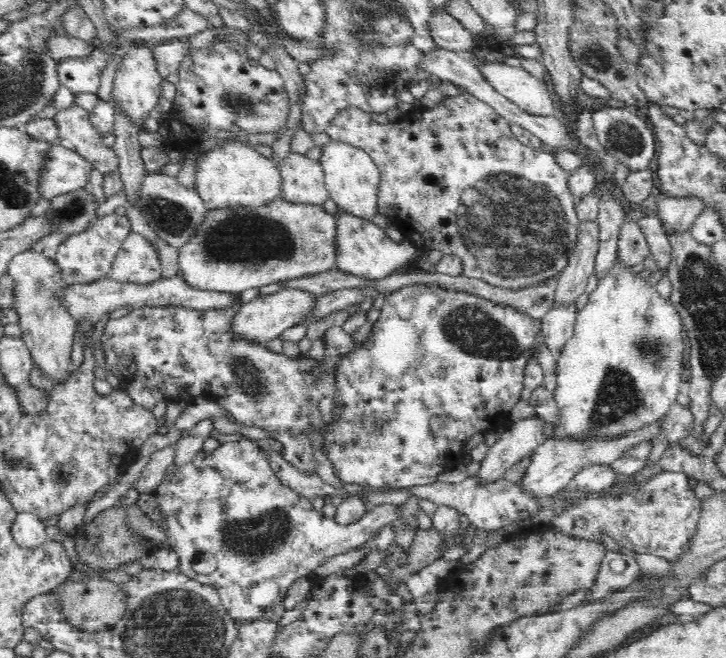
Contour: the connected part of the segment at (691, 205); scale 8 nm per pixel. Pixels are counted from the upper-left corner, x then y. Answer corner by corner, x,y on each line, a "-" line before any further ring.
666,196
658,202
657,213
665,230
688,230
706,207
699,196

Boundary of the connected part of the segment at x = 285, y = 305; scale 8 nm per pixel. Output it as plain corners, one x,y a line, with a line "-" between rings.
281,288
272,294
259,294
238,308
239,311
234,322
234,333
240,333
242,337
265,346
267,341
280,338
290,328
308,326
325,317
315,314
317,298
318,296
313,292
300,288

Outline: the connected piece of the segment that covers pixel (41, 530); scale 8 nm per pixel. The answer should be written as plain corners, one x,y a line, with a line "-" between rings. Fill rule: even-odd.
19,512
11,524
11,533
18,546
33,548
44,544
47,530
44,521
32,512

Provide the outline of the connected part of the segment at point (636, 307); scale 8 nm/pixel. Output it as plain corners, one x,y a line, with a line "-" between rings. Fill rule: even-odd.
618,254
612,266
602,270
596,289
589,294
584,308
577,312
574,335
557,355
555,398
562,424
558,434
574,438
618,436
658,420
678,402
678,394
684,388
684,372
689,369
689,345
683,320
671,299
662,298
656,284
640,276
640,268
627,264

